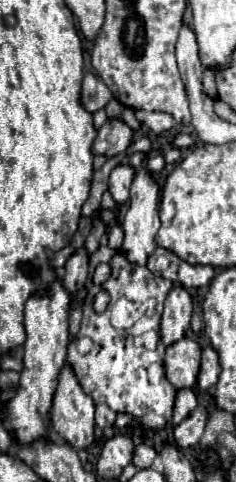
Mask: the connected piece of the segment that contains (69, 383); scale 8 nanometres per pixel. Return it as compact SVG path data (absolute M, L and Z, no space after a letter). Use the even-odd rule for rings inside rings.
M64 366L52 404L54 432L72 448L86 450L94 444L94 402L80 388L70 366Z

